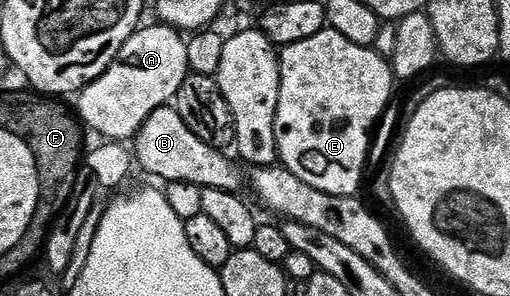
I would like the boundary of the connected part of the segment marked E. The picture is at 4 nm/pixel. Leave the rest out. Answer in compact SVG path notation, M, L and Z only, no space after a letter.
M325 28L303 43L291 43L280 50L281 86L275 115L275 139L280 164L303 183L336 197L351 197L361 185L365 160L369 157L369 132L389 105L395 78L390 62L373 48L351 43L339 31Z

